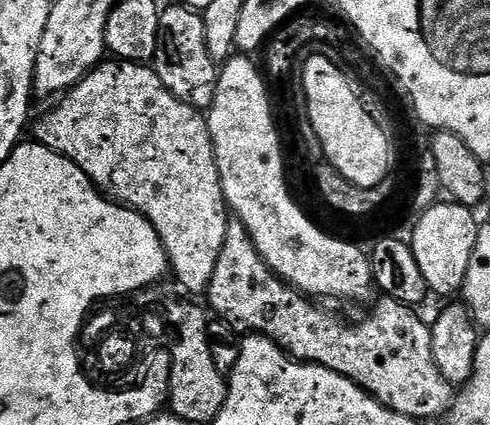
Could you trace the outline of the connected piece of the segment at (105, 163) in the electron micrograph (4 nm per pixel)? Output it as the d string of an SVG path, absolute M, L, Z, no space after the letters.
M120 60L102 61L101 65L94 68L81 82L77 82L70 90L60 95L57 104L58 106L50 114L45 114L37 123L35 123L36 121L32 123L32 126L34 125L32 137L41 145L54 150L56 154L70 158L106 198L142 214L153 225L163 244L165 254L169 257L169 269L172 277L177 277L177 282L183 289L190 290L193 294L204 295L215 276L219 252L223 252L223 240L227 236L227 228L231 221L230 211L225 204L225 193L221 187L217 157L213 151L213 141L209 135L209 123L206 115L202 111L196 110L194 106L183 104L178 98L171 96L171 92L167 92L163 80L159 80L156 69L152 65Z

